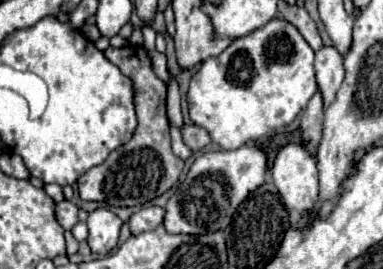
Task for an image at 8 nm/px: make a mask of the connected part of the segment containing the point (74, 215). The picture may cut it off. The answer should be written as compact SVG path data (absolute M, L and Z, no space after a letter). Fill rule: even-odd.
M68 200L56 202L56 220L64 230L70 230L78 222L78 208Z

